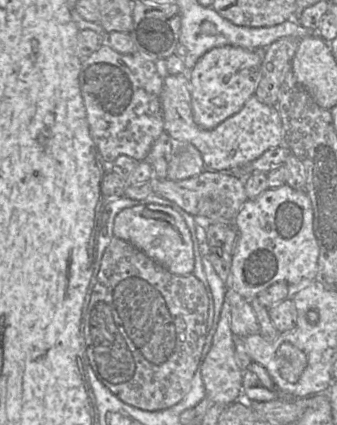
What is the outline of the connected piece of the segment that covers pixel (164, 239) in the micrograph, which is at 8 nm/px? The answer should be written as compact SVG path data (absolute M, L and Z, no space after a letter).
M159 204L125 208L115 217L113 233L116 238L132 244L169 272L180 276L192 274L195 259L191 233L183 217L173 208Z

